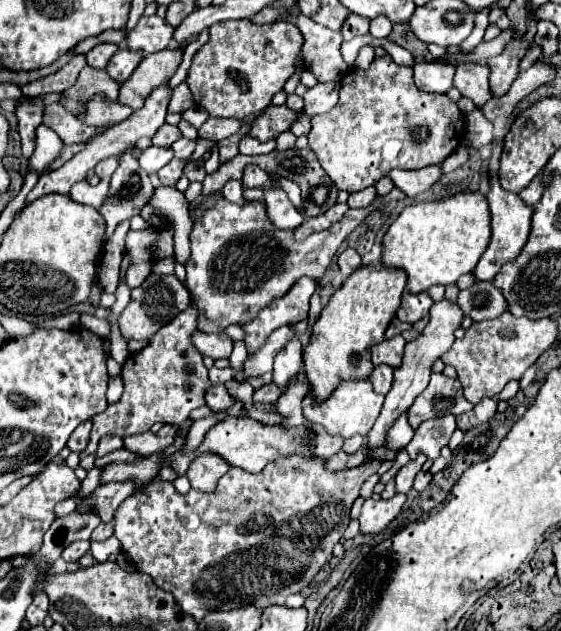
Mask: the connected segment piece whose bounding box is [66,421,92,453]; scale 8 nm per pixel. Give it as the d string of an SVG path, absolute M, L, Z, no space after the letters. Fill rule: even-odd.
M84 421L82 425L78 425L78 429L70 435L70 441L66 443L66 447L70 449L70 451L76 451L76 453L80 453L86 445L88 445L88 437L90 437L90 427L92 427L92 423L90 421Z

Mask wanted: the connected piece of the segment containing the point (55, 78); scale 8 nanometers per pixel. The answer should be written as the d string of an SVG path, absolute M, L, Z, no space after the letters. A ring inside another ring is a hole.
M76 55L58 73L52 73L48 77L38 79L38 81L26 83L22 87L22 93L24 93L24 97L36 97L36 95L44 95L44 93L60 93L60 91L64 91L64 89L74 85L78 73L86 65L88 65L86 63L86 55Z

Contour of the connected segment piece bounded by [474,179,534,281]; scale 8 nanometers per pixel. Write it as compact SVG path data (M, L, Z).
M490 179L490 191L488 191L488 203L490 203L490 213L492 213L492 237L490 237L490 245L486 249L486 253L482 255L482 261L478 261L474 273L476 279L494 279L502 265L508 261L514 261L518 257L518 253L524 249L528 237L530 237L530 223L532 223L532 207L522 203L518 197L514 197L514 193L504 191L498 183L498 179Z

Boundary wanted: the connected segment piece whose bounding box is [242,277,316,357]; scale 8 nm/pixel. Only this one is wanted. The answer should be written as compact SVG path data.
M300 277L286 295L272 299L258 315L256 319L248 321L246 325L242 325L244 331L244 343L248 349L248 357L254 355L254 351L258 351L268 335L282 327L282 325L290 325L290 323L298 323L302 319L308 317L308 309L310 309L310 297L316 289L316 281L312 277Z

